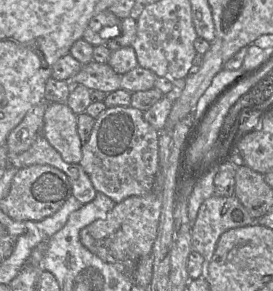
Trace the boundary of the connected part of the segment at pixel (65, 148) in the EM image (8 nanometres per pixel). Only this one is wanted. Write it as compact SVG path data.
M66 103L48 104L43 135L65 162L78 164L81 161L82 142L77 131L77 115Z

